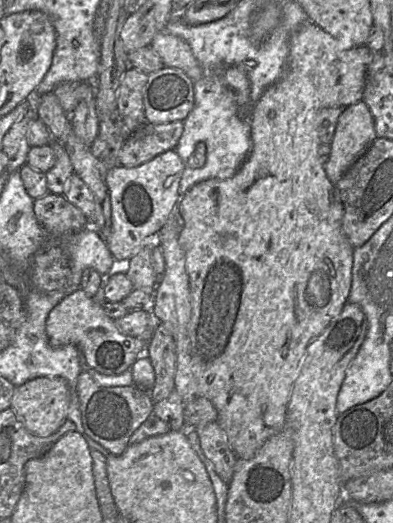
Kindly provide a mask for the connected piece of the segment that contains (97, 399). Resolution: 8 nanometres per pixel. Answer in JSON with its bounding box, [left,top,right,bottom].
[77,370,154,455]

